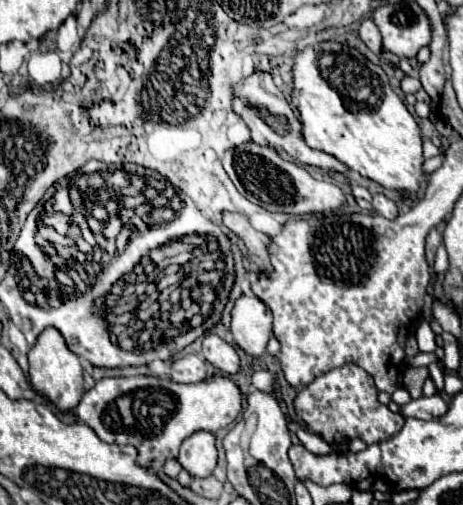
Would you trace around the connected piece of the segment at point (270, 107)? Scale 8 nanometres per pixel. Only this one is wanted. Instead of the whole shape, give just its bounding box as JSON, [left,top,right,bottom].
[234,71,348,173]

